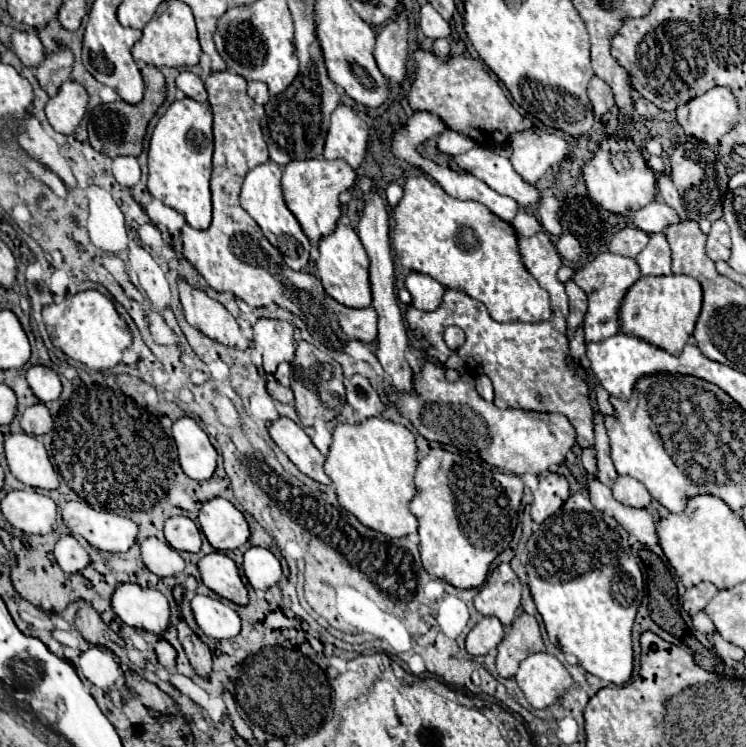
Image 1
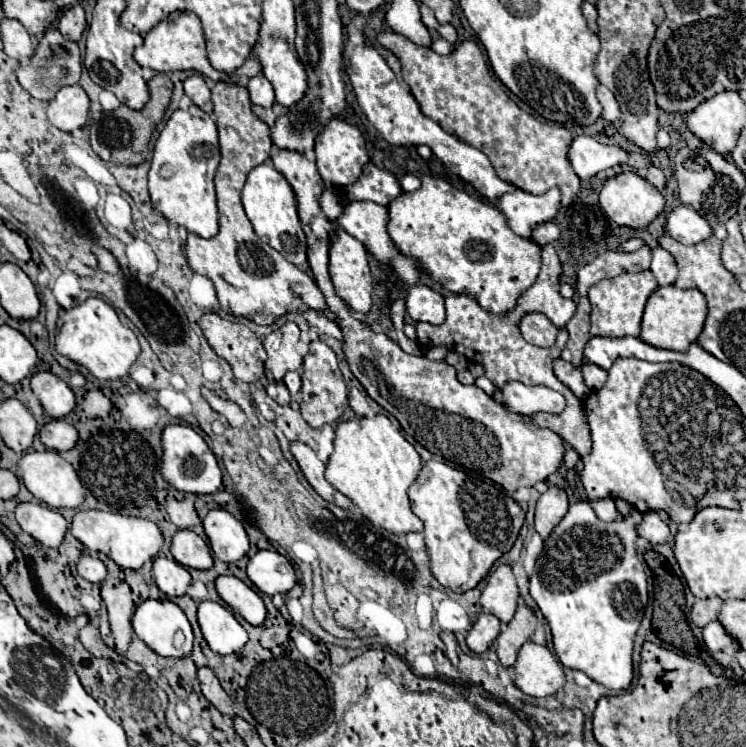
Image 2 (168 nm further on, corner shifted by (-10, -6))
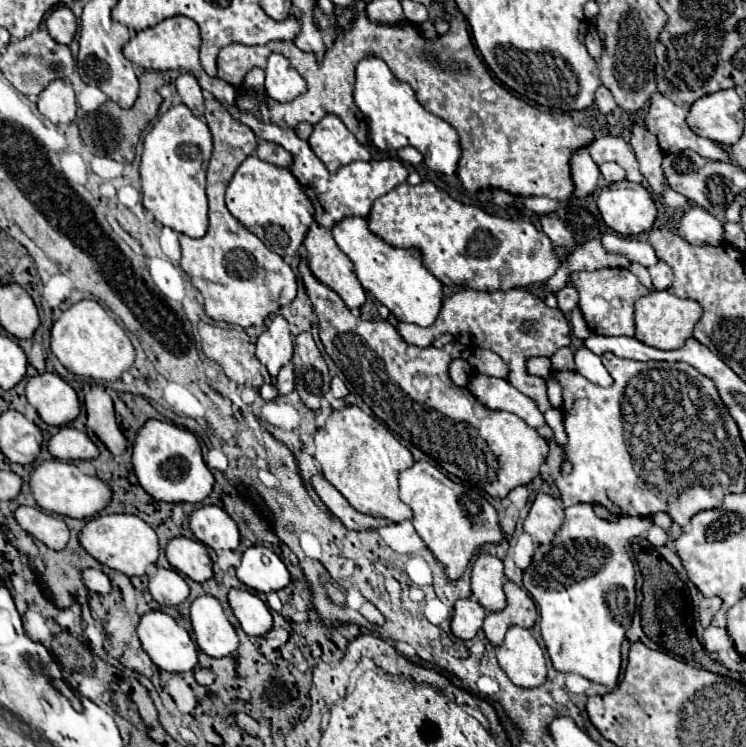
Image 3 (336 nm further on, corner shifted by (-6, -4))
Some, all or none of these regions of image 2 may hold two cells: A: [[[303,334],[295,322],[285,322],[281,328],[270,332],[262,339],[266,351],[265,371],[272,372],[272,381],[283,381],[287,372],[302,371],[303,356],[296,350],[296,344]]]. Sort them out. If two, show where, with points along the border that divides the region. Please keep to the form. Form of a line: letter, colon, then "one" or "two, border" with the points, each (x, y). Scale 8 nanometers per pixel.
A: one

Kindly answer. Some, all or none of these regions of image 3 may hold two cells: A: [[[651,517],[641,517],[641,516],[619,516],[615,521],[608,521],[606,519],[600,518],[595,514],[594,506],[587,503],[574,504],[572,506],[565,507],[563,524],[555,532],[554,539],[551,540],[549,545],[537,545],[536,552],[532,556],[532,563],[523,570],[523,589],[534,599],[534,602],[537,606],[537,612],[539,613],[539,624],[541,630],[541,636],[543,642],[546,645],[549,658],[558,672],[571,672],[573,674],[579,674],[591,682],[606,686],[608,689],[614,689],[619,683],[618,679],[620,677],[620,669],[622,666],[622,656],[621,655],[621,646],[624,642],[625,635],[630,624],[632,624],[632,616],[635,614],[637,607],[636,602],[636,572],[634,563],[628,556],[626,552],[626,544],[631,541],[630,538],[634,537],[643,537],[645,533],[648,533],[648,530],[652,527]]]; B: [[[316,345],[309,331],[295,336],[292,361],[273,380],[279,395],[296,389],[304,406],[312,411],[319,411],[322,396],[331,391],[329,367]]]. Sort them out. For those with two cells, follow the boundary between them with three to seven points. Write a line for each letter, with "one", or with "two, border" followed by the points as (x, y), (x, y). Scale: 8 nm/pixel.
A: one
B: two, border (292, 361), (294, 375), (295, 388)

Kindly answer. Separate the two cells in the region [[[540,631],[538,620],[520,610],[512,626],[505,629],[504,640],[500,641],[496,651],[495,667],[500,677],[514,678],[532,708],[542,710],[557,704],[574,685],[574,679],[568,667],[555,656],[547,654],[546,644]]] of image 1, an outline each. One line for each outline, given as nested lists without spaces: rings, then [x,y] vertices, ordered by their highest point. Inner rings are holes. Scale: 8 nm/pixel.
[[[520,610],[512,626],[505,629],[504,640],[500,641],[496,651],[495,667],[500,677],[514,678],[525,657],[546,651],[540,631],[538,620]]]
[[[547,652],[532,653],[521,661],[514,680],[534,709],[547,709],[574,685],[568,667]]]

